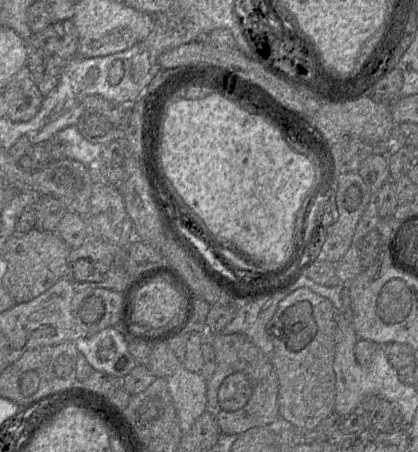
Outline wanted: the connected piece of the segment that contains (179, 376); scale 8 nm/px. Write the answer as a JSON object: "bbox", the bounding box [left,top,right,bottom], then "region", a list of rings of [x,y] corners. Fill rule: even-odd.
{"bbox":[167,365,207,435],"region":[[[181,365],[167,378],[167,386],[183,435],[206,411],[207,381]]]}

